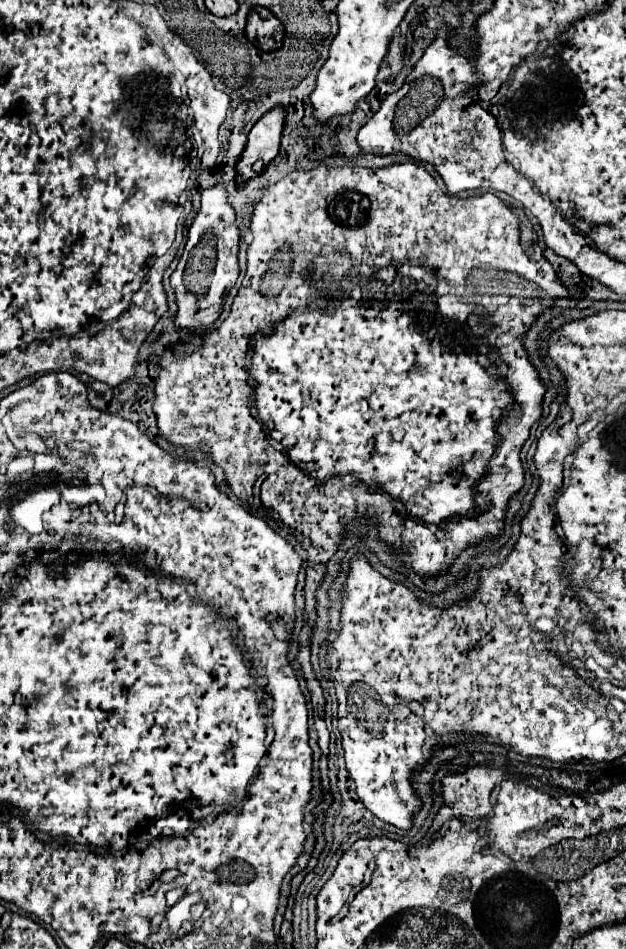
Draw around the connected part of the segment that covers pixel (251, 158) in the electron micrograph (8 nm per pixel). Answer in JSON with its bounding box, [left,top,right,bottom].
[236,105,286,183]

